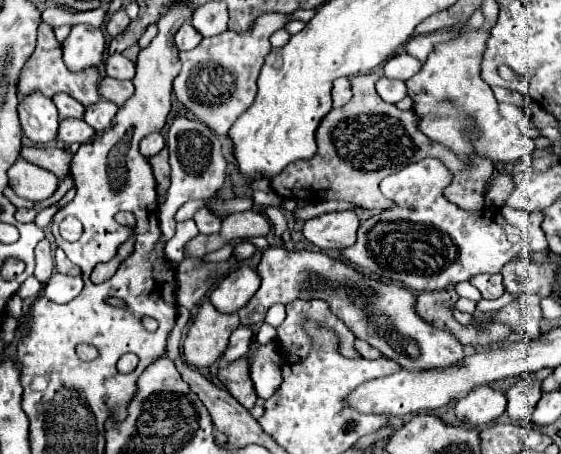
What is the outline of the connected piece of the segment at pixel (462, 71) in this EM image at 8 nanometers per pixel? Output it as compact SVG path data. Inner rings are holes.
M486 27L464 29L454 39L434 45L434 51L428 55L422 71L408 79L408 95L414 99L414 111L420 117L422 131L430 139L446 143L462 159L466 159L470 151L478 151L492 161L516 161L524 155L532 155L534 141L524 137L512 123L500 117L494 93L480 75L488 33L490 31ZM472 119L480 131L480 139L468 141L464 129L466 121Z

